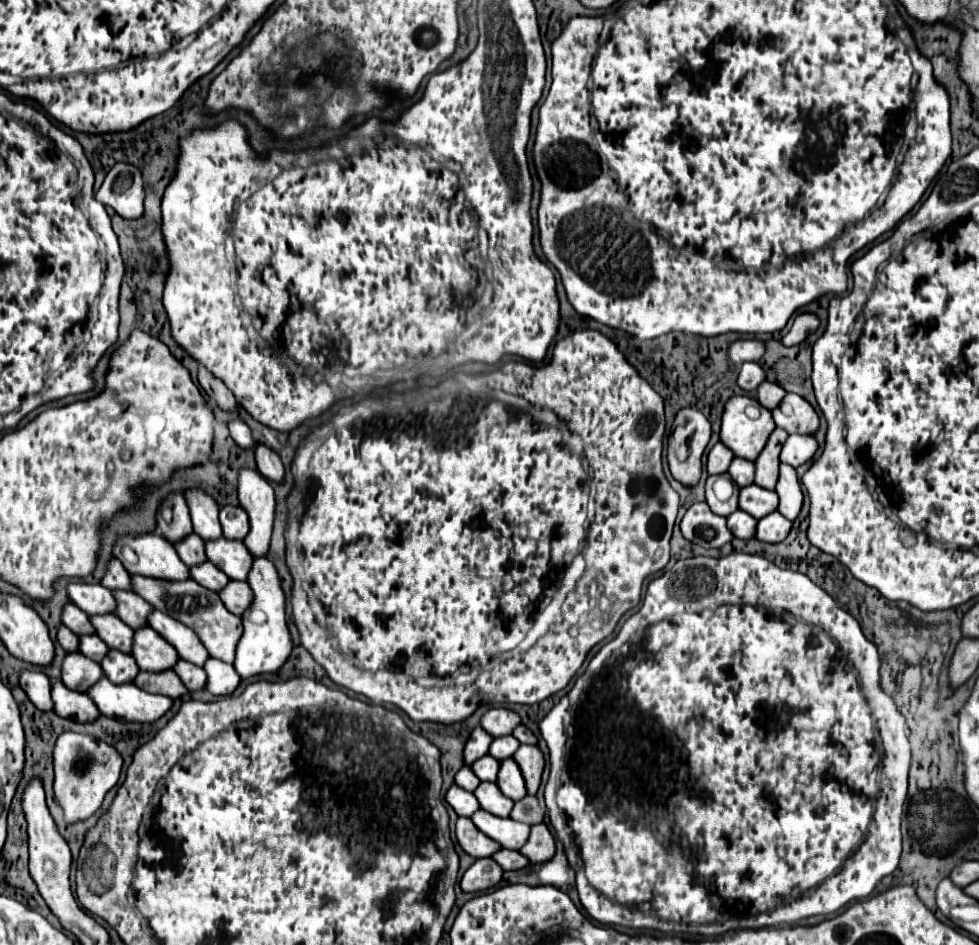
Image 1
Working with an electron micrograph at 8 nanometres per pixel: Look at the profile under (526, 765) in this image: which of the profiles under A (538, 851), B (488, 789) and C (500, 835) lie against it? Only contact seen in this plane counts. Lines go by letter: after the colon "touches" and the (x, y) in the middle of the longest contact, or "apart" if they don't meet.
A: apart
B: apart
C: apart

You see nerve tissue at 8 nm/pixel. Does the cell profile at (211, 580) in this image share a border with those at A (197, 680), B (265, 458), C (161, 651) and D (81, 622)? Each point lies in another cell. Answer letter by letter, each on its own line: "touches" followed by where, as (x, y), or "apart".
A: apart
B: apart
C: apart
D: apart

